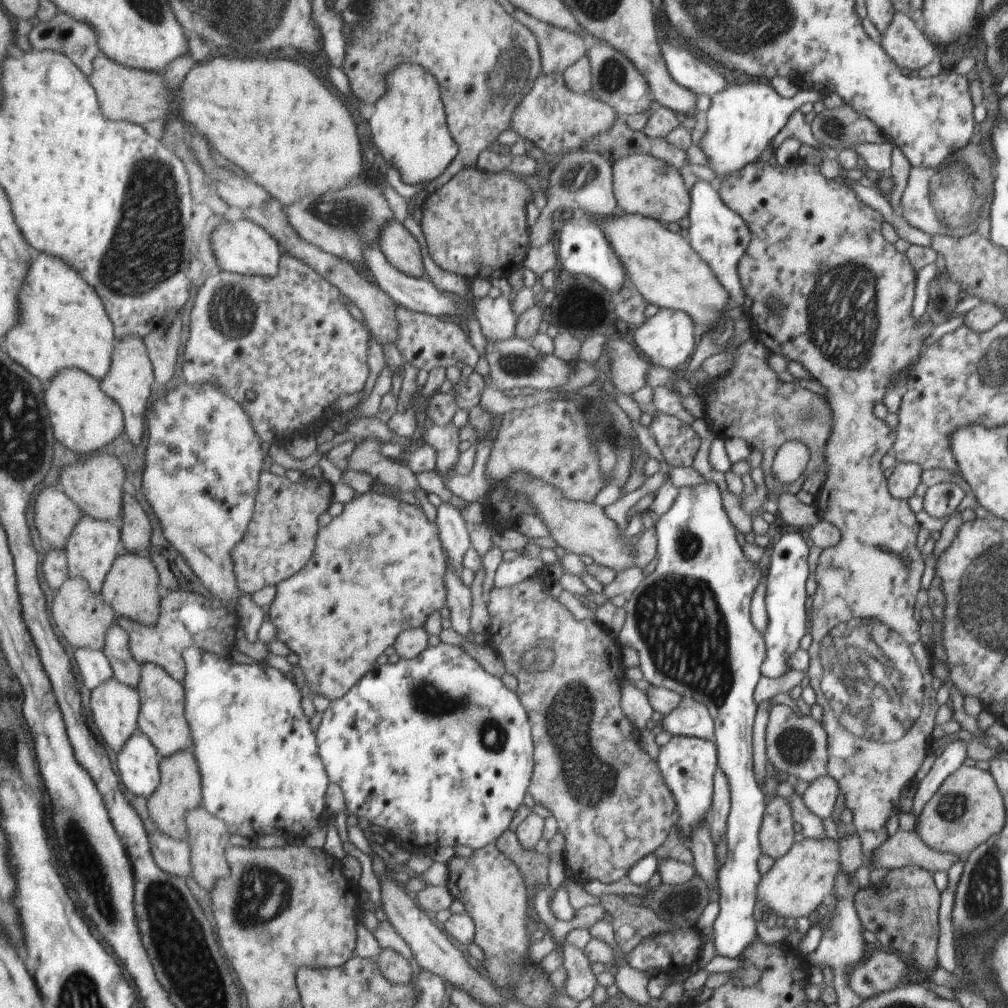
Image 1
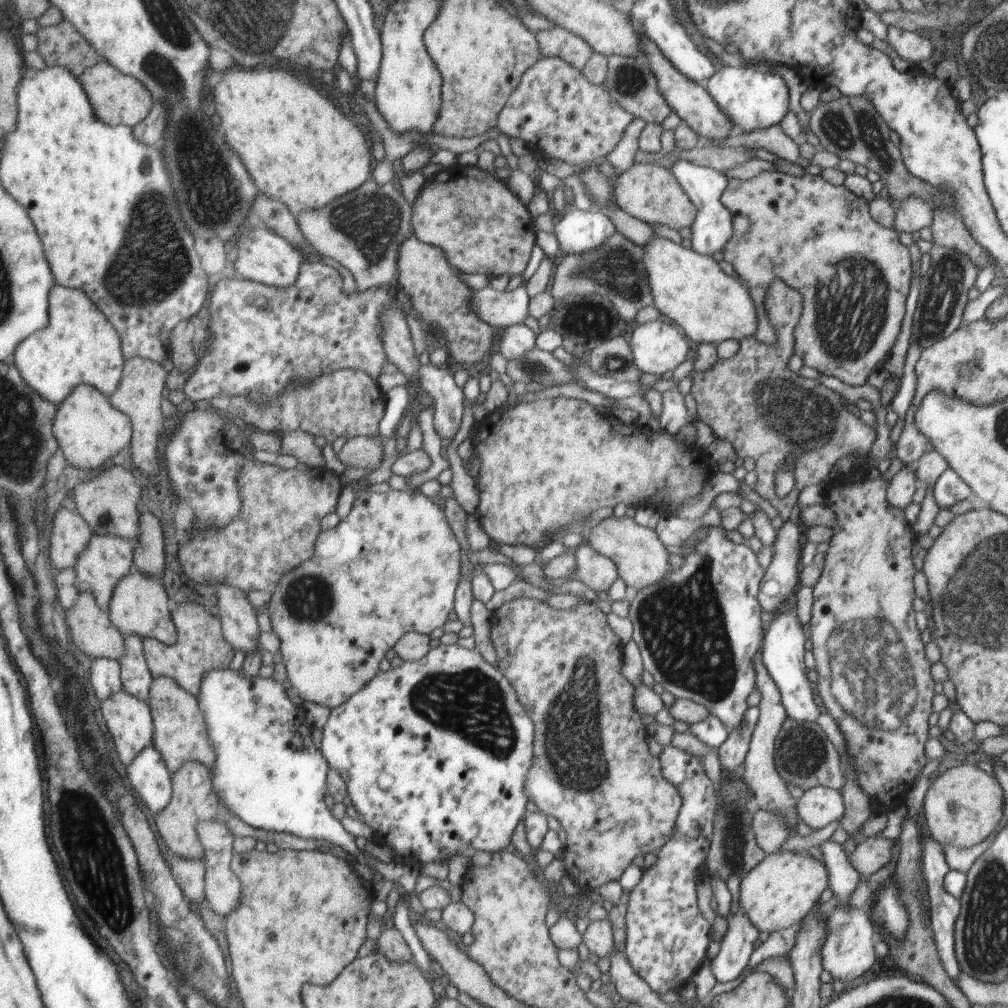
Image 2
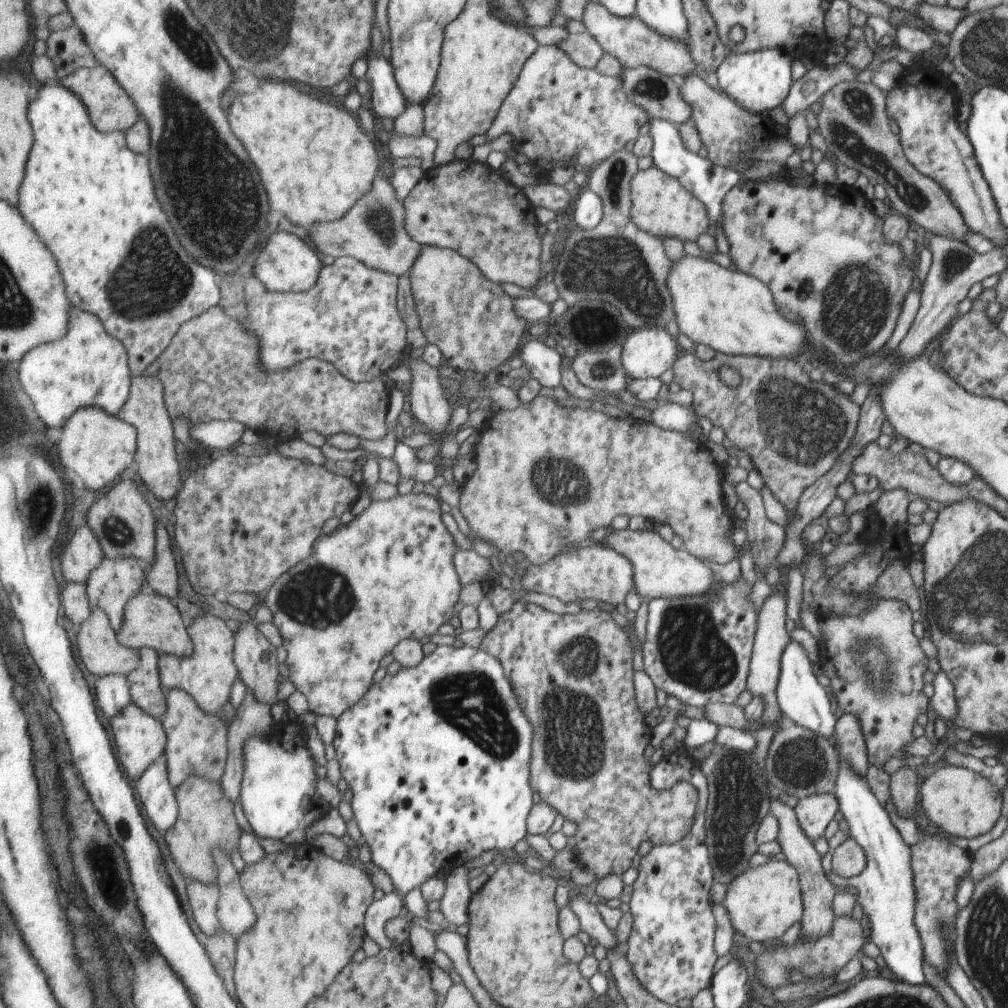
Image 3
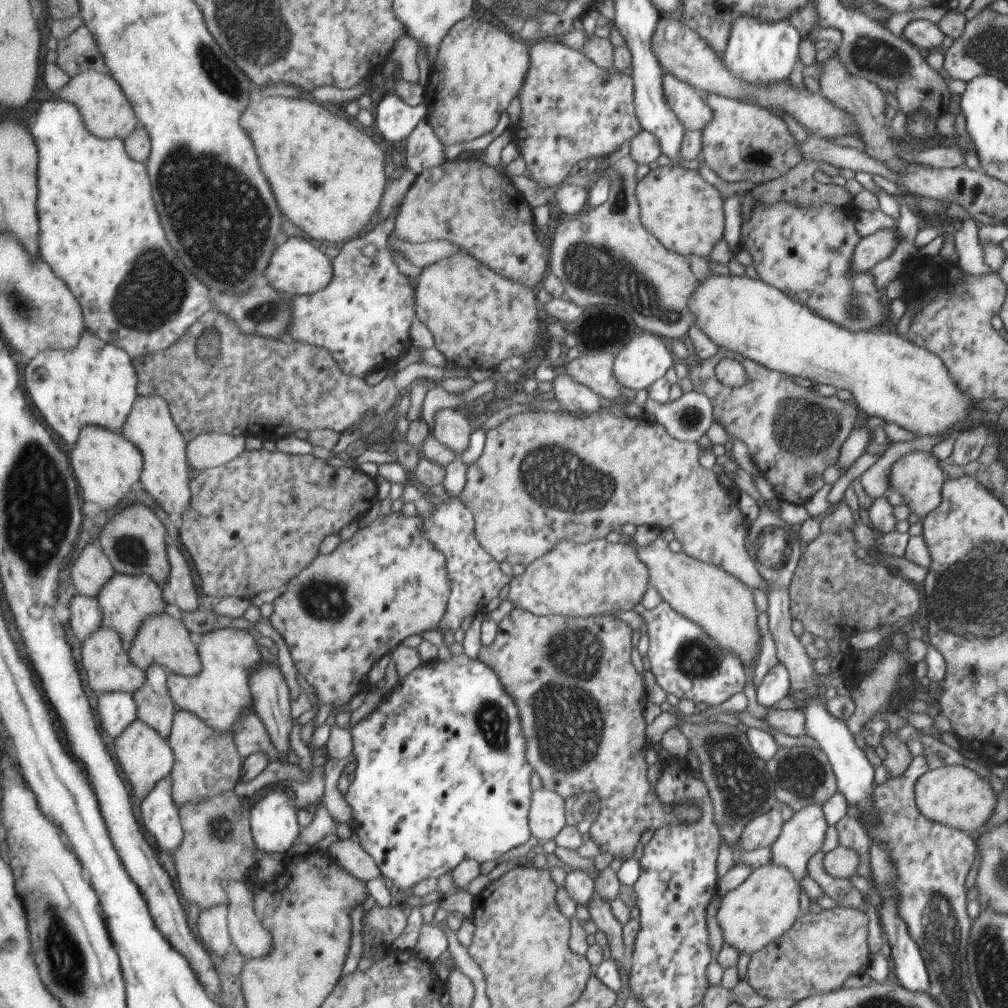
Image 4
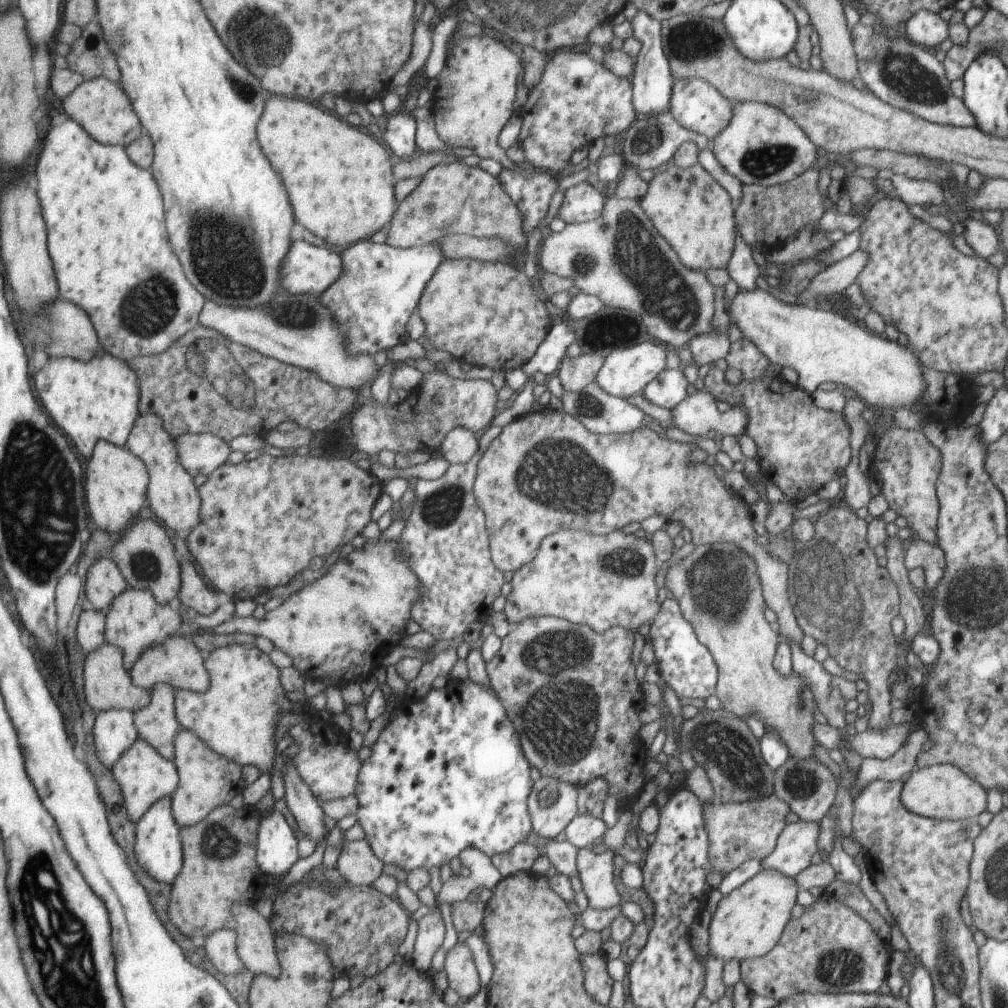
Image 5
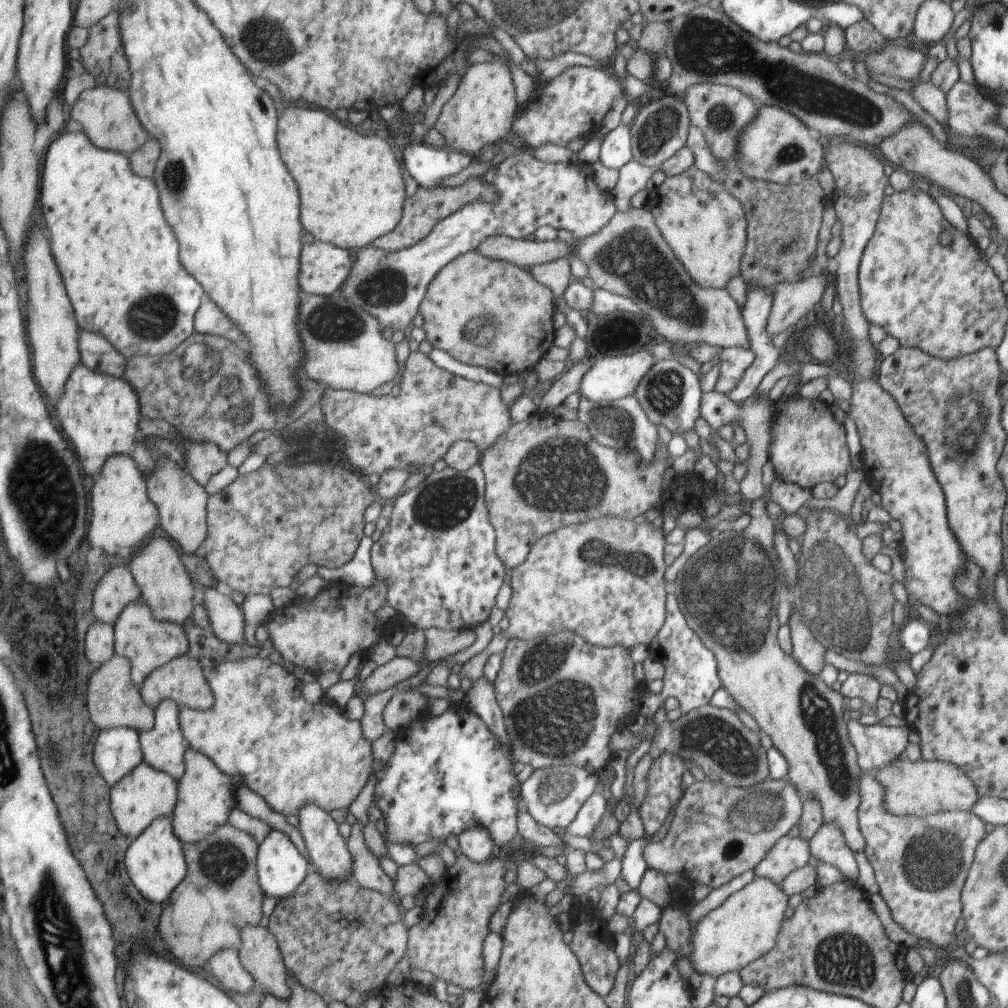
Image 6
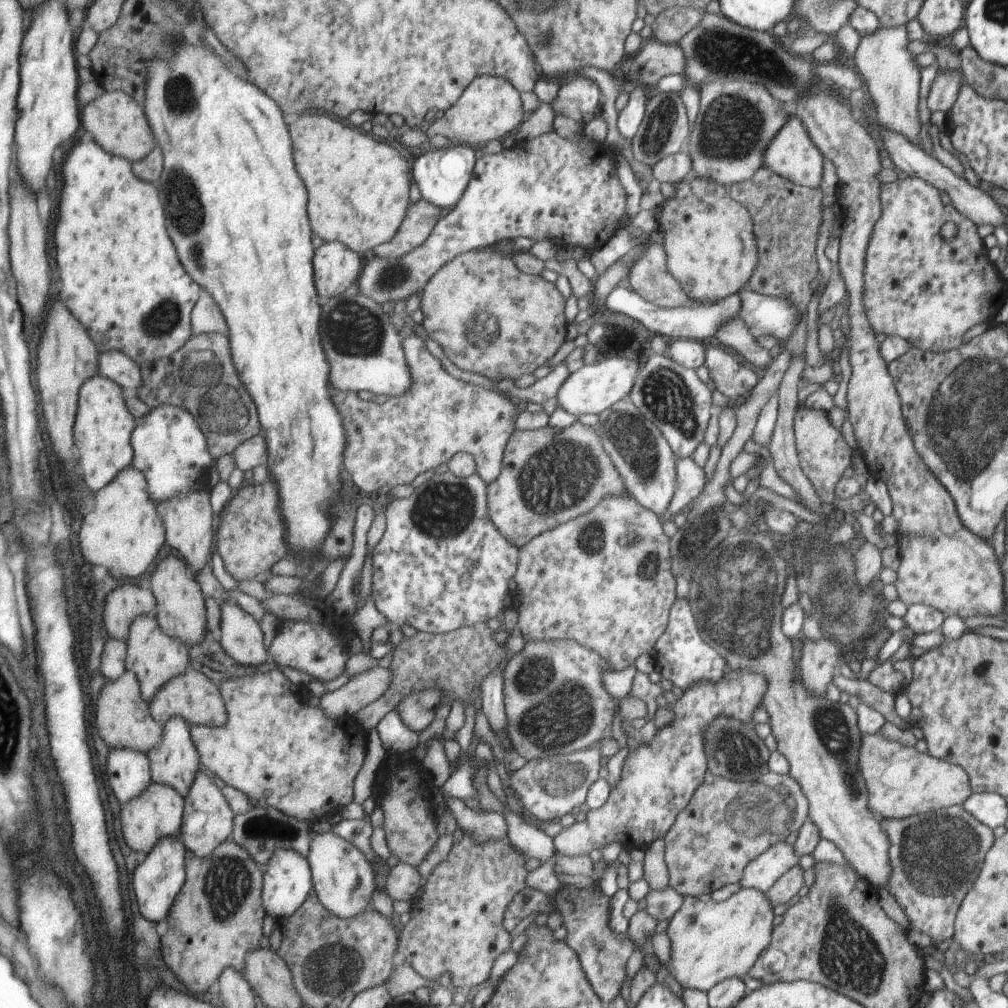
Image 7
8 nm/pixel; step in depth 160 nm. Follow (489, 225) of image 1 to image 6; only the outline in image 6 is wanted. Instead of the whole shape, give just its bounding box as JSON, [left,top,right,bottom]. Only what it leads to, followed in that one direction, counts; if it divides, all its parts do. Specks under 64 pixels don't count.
[373,176,500,252]

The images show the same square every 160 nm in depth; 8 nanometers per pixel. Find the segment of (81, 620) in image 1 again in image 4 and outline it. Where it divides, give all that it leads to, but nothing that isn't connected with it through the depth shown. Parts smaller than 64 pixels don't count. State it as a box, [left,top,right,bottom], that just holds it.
[81,626,146,693]

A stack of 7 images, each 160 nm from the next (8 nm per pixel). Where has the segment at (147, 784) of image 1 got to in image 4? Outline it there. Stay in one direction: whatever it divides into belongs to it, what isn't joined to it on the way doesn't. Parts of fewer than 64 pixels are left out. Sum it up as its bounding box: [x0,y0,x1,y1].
[139,778,184,855]

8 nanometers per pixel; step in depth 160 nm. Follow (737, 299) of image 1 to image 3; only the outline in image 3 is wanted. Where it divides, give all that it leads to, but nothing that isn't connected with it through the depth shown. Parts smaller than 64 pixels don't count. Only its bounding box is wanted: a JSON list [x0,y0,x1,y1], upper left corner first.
[647,119,741,236]

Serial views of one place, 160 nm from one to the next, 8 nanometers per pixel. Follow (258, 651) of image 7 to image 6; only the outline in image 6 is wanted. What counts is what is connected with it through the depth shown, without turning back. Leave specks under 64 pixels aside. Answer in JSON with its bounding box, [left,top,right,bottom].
[203,587,245,644]

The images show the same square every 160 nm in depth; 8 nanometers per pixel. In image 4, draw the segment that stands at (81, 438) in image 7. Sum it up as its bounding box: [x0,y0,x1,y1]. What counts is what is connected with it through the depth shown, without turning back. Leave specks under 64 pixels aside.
[25,328,139,444]

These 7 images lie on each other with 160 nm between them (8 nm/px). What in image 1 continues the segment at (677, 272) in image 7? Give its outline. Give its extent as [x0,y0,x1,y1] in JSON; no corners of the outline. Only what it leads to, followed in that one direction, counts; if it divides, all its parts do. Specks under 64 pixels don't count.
[610,153,689,224]

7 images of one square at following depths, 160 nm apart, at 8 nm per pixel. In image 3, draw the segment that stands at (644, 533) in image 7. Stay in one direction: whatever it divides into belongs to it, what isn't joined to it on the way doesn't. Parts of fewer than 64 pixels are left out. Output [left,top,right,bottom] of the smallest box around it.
[516,542,633,606]

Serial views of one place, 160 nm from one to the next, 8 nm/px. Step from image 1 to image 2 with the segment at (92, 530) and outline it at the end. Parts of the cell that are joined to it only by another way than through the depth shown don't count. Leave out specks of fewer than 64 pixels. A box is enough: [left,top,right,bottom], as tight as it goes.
[74,533,135,612]

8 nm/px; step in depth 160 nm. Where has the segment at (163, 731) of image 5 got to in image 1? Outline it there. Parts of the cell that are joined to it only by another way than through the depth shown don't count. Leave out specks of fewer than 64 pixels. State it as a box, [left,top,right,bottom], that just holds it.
[103,623,141,687]

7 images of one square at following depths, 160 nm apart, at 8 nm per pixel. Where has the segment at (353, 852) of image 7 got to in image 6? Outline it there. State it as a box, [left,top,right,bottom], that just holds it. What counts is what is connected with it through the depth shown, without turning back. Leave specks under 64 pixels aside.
[298,803,354,879]

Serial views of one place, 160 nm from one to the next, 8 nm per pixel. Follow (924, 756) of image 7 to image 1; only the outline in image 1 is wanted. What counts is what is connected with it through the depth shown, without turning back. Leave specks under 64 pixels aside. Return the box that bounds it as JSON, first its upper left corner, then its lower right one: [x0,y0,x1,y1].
[914,765,1003,855]

